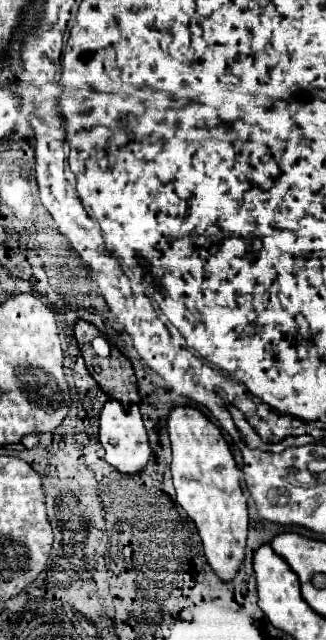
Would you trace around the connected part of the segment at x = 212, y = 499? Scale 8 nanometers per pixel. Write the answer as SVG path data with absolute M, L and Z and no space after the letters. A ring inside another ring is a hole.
M196 408L170 410L168 432L172 442L172 478L178 504L196 524L210 568L222 582L232 582L244 562L248 510L240 488L240 470L220 428Z

